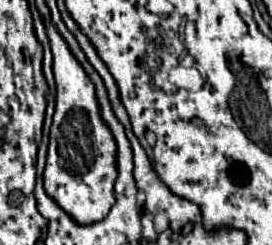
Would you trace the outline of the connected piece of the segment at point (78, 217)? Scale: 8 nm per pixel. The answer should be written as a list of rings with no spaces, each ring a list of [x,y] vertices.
[[[46,19],[44,23],[52,47],[52,69],[56,79],[56,111],[50,129],[44,189],[78,225],[92,225],[102,221],[114,205],[114,181],[118,175],[116,141],[100,117],[92,81],[70,53],[66,41],[52,21]]]

